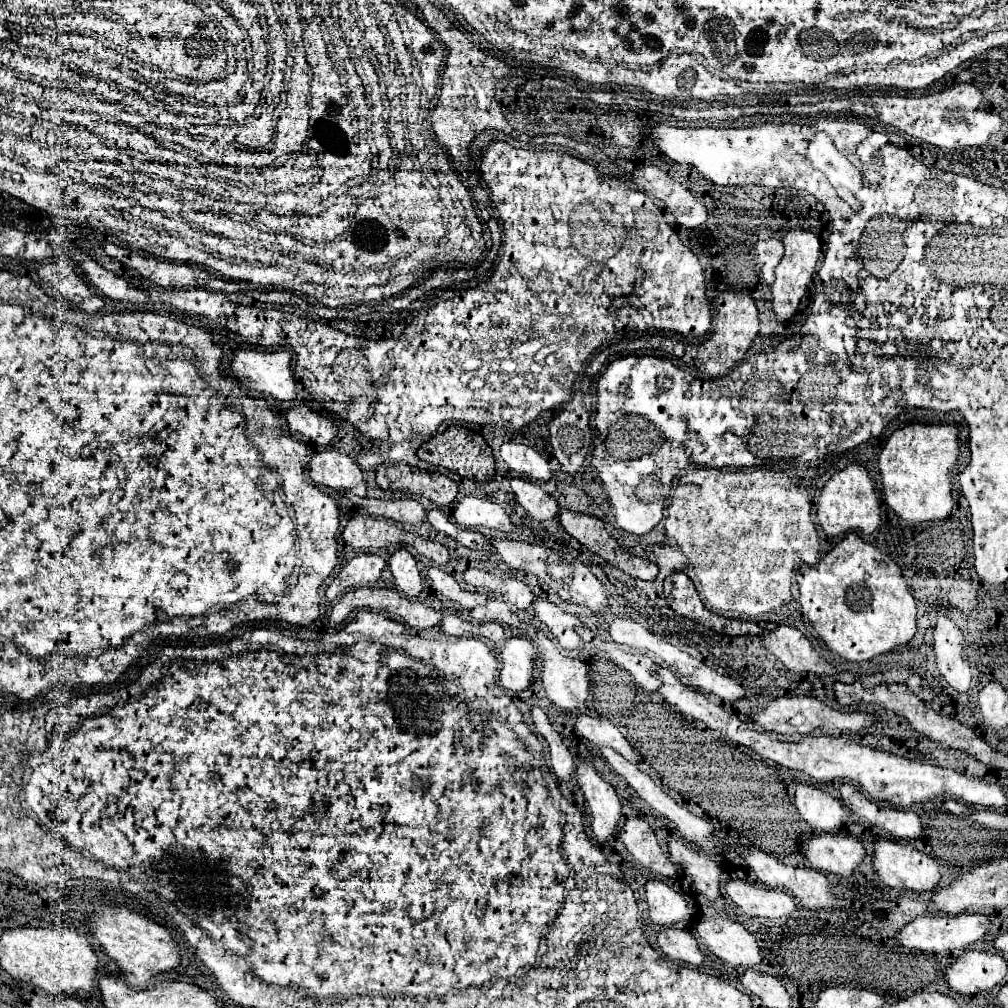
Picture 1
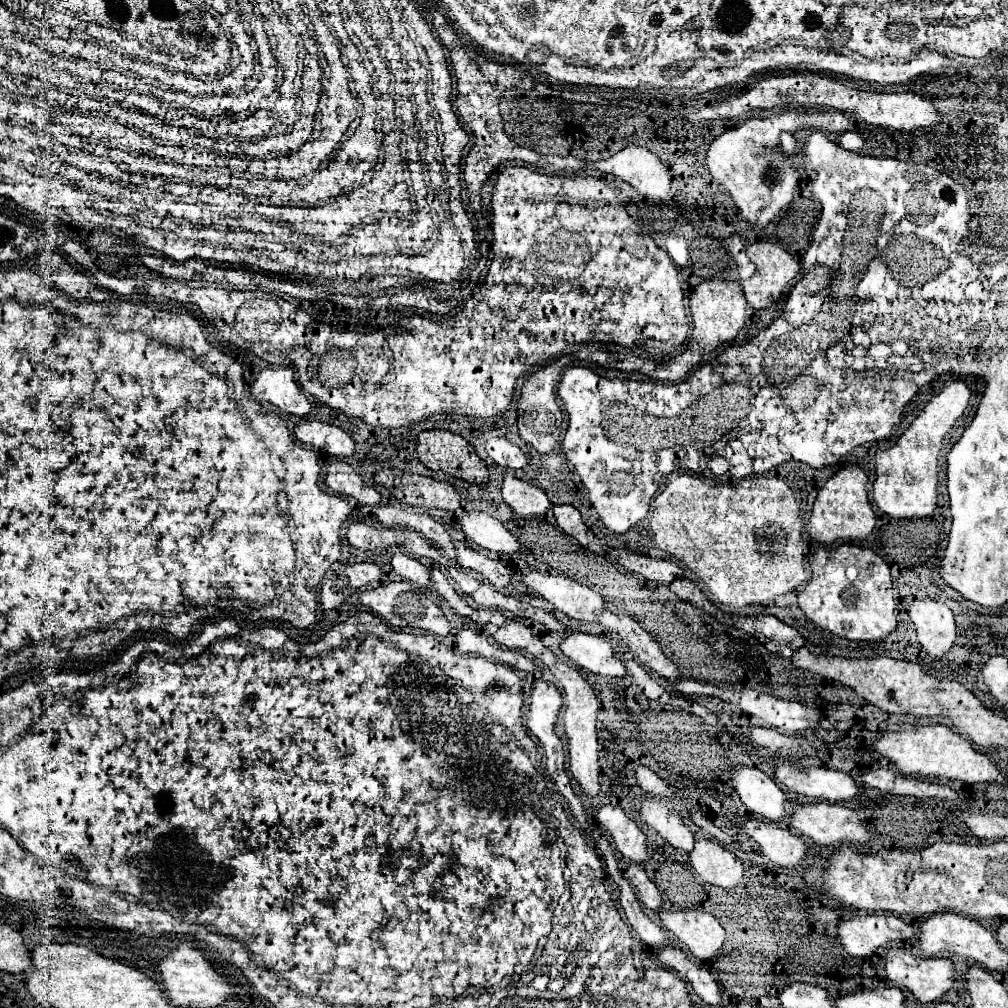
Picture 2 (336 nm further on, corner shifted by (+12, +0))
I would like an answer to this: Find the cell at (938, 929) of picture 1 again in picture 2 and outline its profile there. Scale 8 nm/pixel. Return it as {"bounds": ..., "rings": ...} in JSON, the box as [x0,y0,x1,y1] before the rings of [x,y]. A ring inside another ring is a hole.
{"bounds":[838,915,914,957],"rings":[[[864,915],[838,925],[840,945],[850,957],[870,957],[878,947],[910,941],[914,935],[914,927],[894,915]]]}

